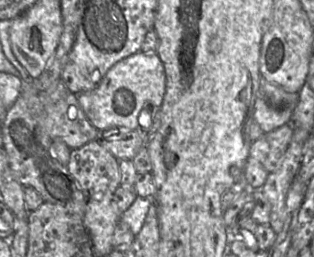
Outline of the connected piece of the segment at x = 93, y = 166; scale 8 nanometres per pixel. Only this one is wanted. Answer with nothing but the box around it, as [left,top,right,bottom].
[66,139,120,199]

